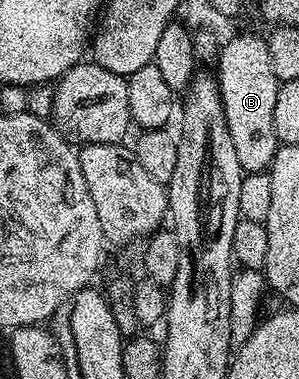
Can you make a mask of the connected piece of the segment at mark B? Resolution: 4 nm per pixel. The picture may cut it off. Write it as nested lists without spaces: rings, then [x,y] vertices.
[[[236,35],[220,51],[220,68],[214,71],[220,85],[220,96],[226,113],[226,125],[230,129],[230,138],[234,140],[234,149],[238,152],[238,165],[246,173],[267,172],[276,156],[276,134],[274,133],[274,101],[278,97],[280,83],[270,65],[268,41],[261,35]]]

